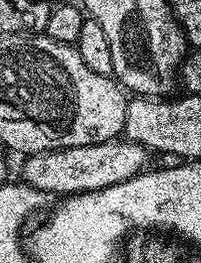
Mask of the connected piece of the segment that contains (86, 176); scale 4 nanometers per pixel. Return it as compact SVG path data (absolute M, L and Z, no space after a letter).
M127 139L103 141L86 147L66 147L54 151L29 153L23 158L24 166L18 169L19 180L29 189L36 189L41 195L60 193L71 195L86 191L102 191L102 187L114 187L114 183L126 183L134 175L145 172L149 164L149 150Z

